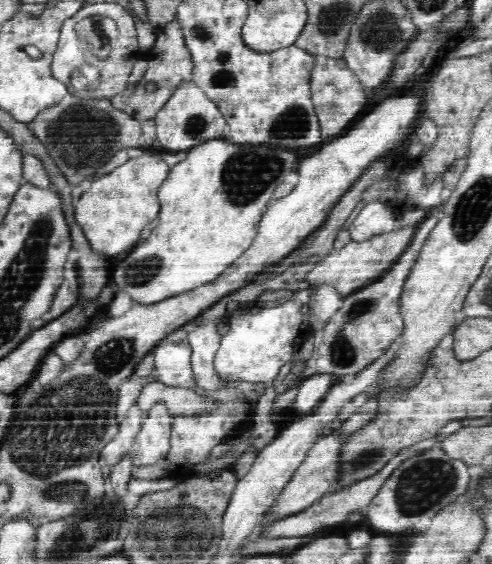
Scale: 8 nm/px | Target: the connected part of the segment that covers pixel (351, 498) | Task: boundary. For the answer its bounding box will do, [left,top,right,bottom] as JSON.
[254,436,441,540]

